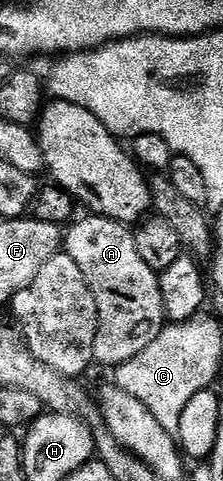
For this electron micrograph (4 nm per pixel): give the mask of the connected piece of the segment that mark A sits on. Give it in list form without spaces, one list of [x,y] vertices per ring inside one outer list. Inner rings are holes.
[[[94,214],[78,220],[66,229],[65,251],[85,274],[85,282],[89,282],[97,302],[99,325],[93,342],[94,363],[115,370],[141,354],[165,327],[159,277],[145,266],[137,251],[134,231],[128,225]]]

